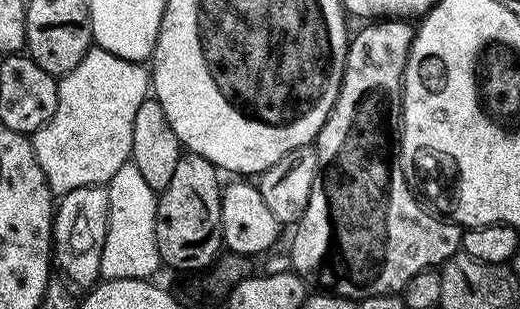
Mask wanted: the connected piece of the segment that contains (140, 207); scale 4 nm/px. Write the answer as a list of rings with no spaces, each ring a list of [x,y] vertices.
[[[128,162],[121,165],[107,183],[109,193],[109,229],[103,242],[103,254],[101,255],[101,276],[107,280],[140,280],[143,272],[137,269],[137,244],[147,240],[147,220],[145,224],[145,204],[152,205],[155,200],[155,192],[149,189],[146,173],[139,170],[135,163]]]

